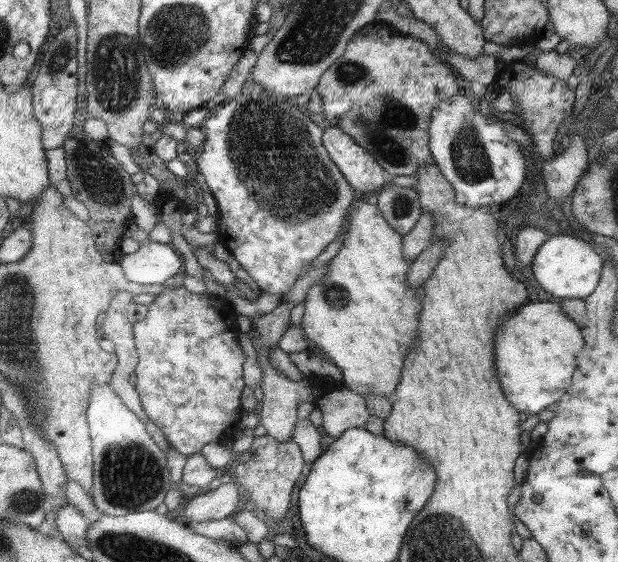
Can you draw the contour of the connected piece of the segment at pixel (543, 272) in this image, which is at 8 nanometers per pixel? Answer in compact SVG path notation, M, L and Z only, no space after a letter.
M551 236L537 248L531 260L533 278L545 292L557 298L584 299L594 292L602 272L602 259L591 250L591 245L571 236Z

